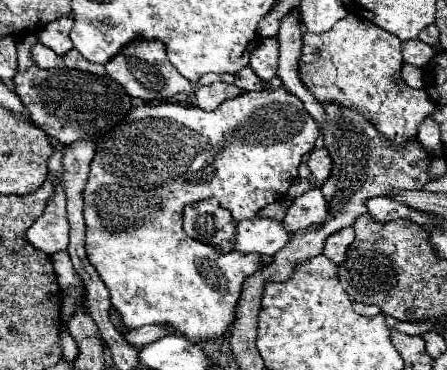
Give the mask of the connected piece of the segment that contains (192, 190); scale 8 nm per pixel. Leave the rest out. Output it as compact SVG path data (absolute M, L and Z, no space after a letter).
M270 88L270 90L260 90L260 92L242 92L236 98L230 98L226 102L222 102L216 110L206 112L200 110L196 106L180 106L180 104L169 104L163 102L158 106L152 104L144 104L138 107L133 107L130 114L114 128L110 130L100 142L96 142L96 156L90 164L90 176L88 176L88 184L84 190L84 220L86 220L86 256L88 262L98 270L102 282L106 284L106 288L110 290L110 302L112 306L120 312L122 322L128 328L142 328L144 324L162 324L172 328L174 336L186 338L192 344L204 344L204 342L214 342L220 340L224 336L230 334L232 324L236 320L236 304L242 292L242 284L248 276L256 274L258 270L262 270L262 260L258 254L238 254L238 252L228 252L222 254L218 248L208 246L208 244L200 244L192 238L188 238L182 230L182 210L186 204L196 204L202 202L206 198L218 198L220 206L226 208L228 212L232 212L234 222L238 224L240 220L246 218L254 218L256 212L276 200L280 200L292 180L298 178L298 166L302 162L302 156L306 152L310 152L316 144L320 136L320 126L314 122L314 118L310 118L310 114L304 110L304 104L298 96L290 94L288 90L282 88Z

